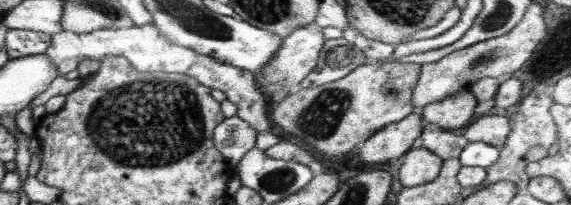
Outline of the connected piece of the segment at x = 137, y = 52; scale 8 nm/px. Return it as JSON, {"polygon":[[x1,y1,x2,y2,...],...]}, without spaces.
{"polygon":[[153,23,123,29,98,29,90,33,76,33,76,31,62,29,51,36,50,46,45,53,56,66,57,74,62,77,72,70,77,70,82,60,101,61,104,56,127,58,130,65,139,72,184,74,194,78,199,84,210,90,224,92,226,99,237,107,238,118,250,124,257,133,270,130,268,105,264,100,265,91,256,84,255,76,252,73,226,65,210,56,196,54,194,50,190,50,186,46,168,42,168,38,164,38]]}

